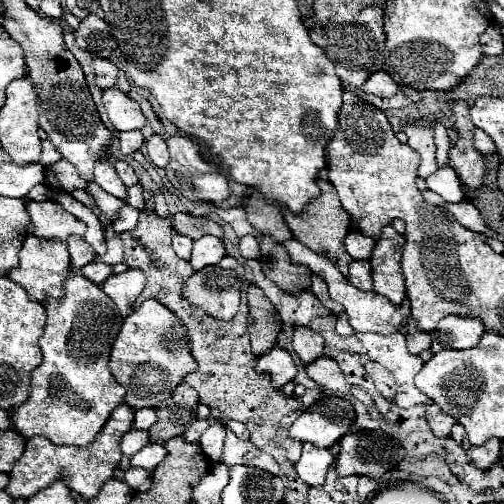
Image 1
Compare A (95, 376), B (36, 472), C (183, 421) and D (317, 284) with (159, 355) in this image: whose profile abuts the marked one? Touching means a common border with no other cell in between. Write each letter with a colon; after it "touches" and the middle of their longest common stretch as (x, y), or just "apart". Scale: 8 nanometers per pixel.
A: touches (109, 366)
B: touches (129, 406)
C: touches (170, 393)
D: apart

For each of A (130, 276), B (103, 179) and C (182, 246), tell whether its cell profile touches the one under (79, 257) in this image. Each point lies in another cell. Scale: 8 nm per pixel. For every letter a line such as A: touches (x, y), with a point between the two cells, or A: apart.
A: apart
B: apart
C: apart

